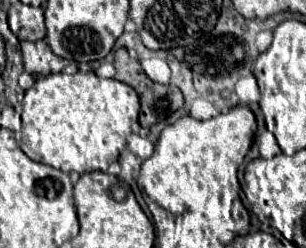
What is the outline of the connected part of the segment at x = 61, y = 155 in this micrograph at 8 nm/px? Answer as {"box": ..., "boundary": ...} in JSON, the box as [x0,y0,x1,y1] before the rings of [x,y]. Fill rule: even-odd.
{"box":[18,71,140,175],"boundary":[[[76,71],[74,75],[58,73],[40,77],[34,87],[26,91],[22,107],[23,141],[18,144],[22,151],[34,161],[82,175],[90,171],[106,171],[110,161],[118,159],[120,151],[126,147],[126,137],[134,131],[134,123],[138,123],[140,101],[136,91],[118,79],[102,79],[96,73]]]}

